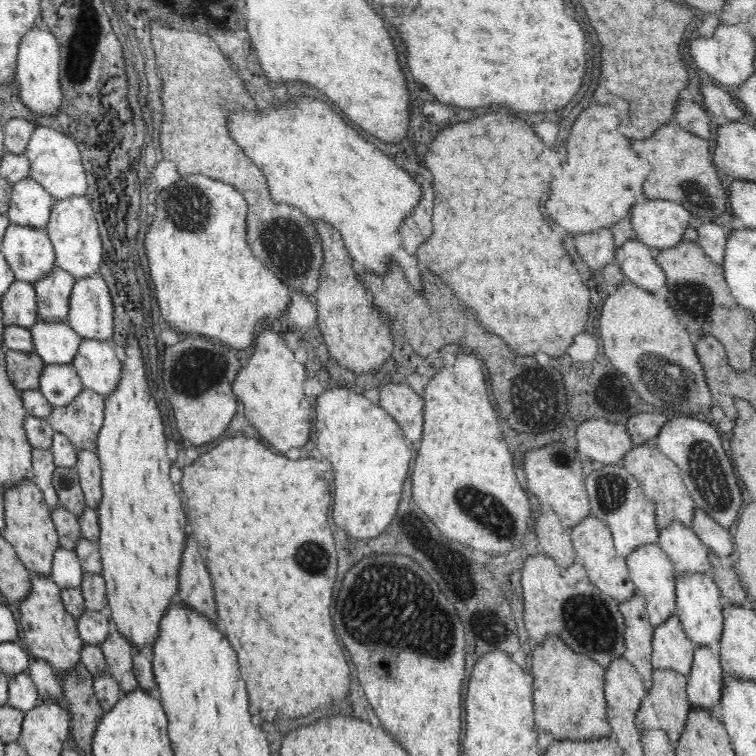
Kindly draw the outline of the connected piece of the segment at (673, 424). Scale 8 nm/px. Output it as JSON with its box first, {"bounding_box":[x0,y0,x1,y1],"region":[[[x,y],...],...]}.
{"bounding_box":[655,415,742,529],"region":[[[676,415],[667,418],[655,438],[662,454],[671,458],[680,469],[684,484],[694,503],[720,526],[730,529],[742,508],[742,494],[729,456],[724,453],[720,431],[694,416]]]}

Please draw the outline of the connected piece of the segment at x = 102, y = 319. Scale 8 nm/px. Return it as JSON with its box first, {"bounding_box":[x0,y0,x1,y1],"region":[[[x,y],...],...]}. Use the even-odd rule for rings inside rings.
{"bounding_box":[67,274,114,342],"region":[[[100,274],[76,280],[69,297],[68,316],[67,322],[80,338],[112,342],[114,307]]]}

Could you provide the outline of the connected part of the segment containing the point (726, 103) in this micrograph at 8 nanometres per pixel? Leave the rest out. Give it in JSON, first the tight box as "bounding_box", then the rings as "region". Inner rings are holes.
{"bounding_box":[701,80,745,122],"region":[[[705,80],[701,86],[701,93],[706,110],[720,121],[736,122],[744,118],[745,112],[740,109],[740,105],[733,101],[726,91],[720,89],[720,86],[717,87],[717,84]]]}

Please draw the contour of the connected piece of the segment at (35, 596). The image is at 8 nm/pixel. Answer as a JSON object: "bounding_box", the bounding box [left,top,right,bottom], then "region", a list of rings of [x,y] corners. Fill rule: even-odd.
{"bounding_box":[19,572,84,678],"region":[[[31,572],[30,592],[19,602],[20,624],[25,638],[23,645],[36,658],[50,663],[58,678],[81,662],[80,651],[84,644],[77,621],[63,606],[60,594],[61,588],[51,576]]]}

